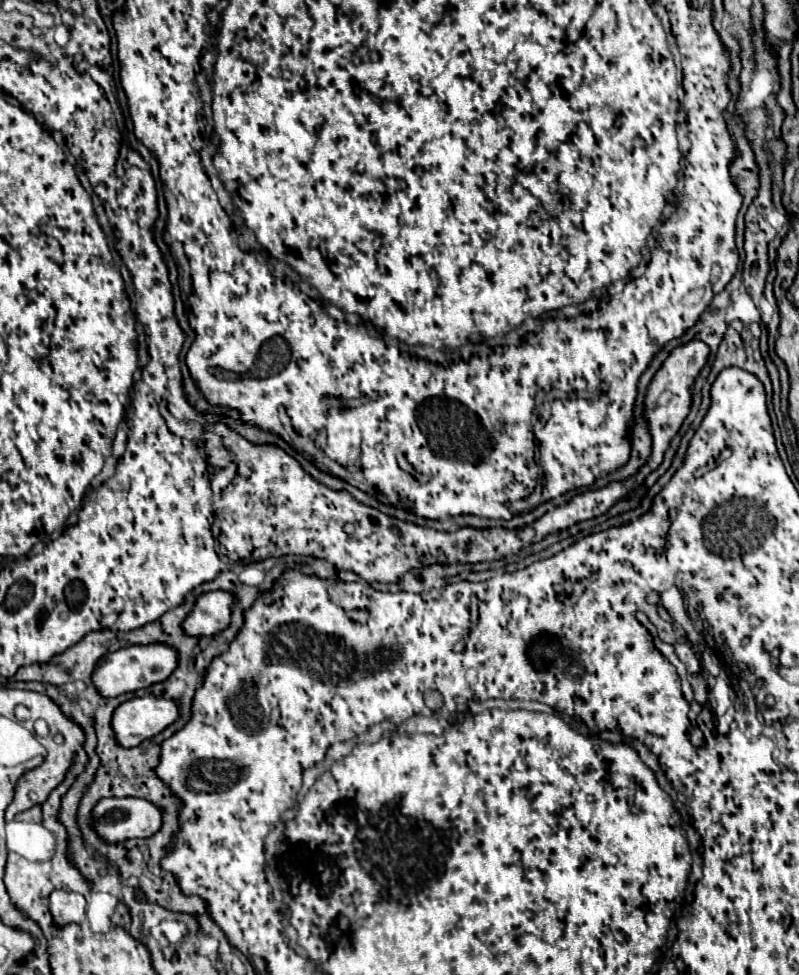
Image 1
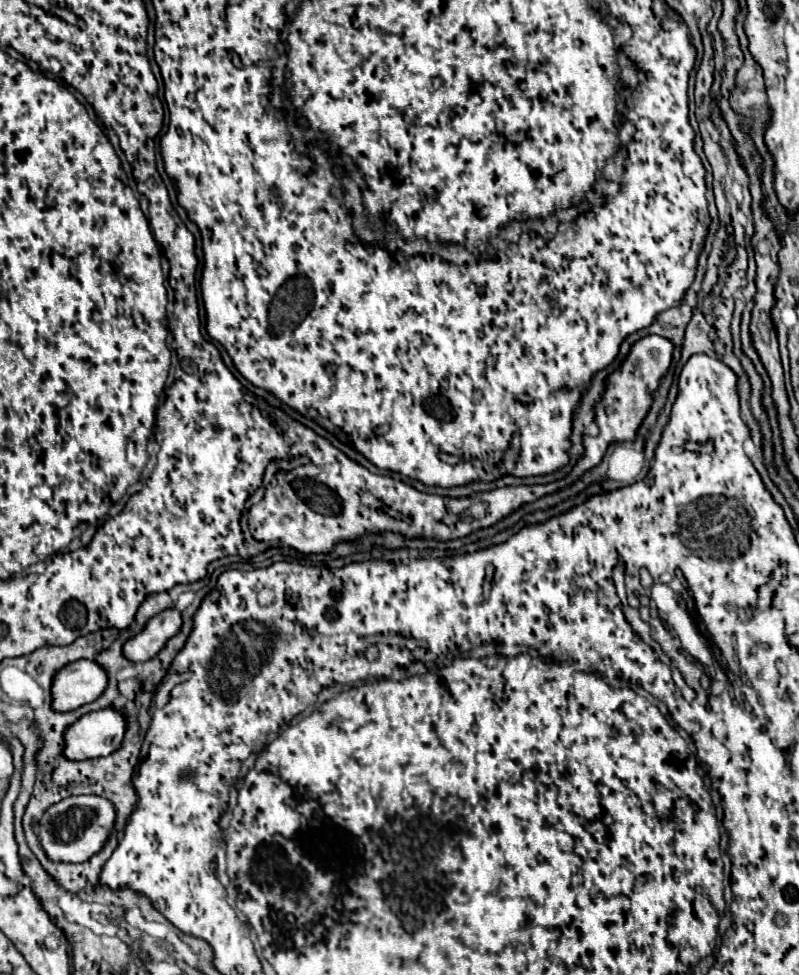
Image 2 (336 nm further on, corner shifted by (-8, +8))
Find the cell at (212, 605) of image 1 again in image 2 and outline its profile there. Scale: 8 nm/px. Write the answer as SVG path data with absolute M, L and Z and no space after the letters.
M166 609L154 615L138 635L134 635L122 645L122 655L134 663L148 661L164 647L164 641L168 641L172 635L180 631L180 627L182 627L180 611Z

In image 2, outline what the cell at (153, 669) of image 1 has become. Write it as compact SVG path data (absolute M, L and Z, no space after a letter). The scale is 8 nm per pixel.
M74 661L52 677L52 711L74 711L98 699L106 689L106 673L94 661Z

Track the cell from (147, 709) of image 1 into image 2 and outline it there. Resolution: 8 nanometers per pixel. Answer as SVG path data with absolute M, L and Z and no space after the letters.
M112 707L82 715L64 731L62 755L70 761L114 753L124 737L124 715Z

